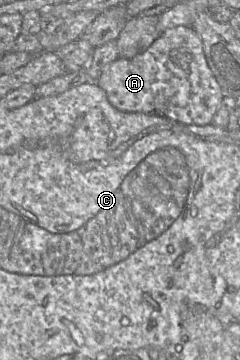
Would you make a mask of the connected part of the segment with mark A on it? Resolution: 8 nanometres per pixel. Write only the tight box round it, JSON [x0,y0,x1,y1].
[97,25,224,125]

